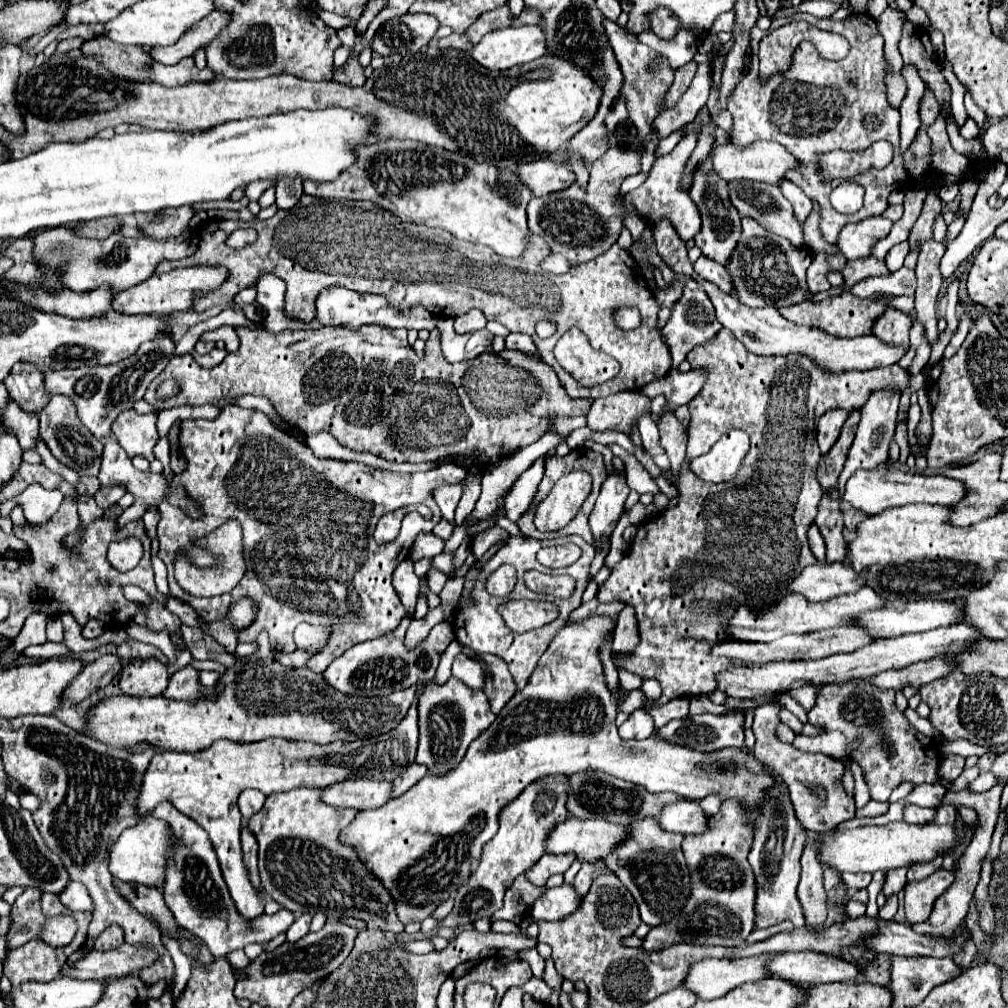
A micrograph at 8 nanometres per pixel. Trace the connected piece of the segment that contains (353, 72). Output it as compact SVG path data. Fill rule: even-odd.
M350 58L348 64L344 66L344 72L334 74L334 82L346 84L346 86L364 86L364 68L358 64L356 58Z

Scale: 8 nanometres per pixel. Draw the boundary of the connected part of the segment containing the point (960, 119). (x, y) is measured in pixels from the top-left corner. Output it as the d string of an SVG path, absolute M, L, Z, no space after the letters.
M948 60L942 62L942 74L948 78L948 82L952 86L952 114L954 114L956 126L962 128L966 124L966 120L968 120L968 114L966 114L966 108L964 108L964 92L966 92L966 88L960 84L956 74L952 72L952 66L950 66Z

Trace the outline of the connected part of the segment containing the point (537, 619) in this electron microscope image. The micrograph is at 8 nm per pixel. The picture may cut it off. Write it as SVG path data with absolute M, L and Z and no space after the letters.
M514 600L502 604L498 610L508 628L512 628L514 632L536 630L558 618L556 604L549 601Z

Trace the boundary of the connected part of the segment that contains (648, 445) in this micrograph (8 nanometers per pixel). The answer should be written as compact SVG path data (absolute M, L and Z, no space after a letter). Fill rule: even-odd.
M646 414L639 419L638 428L643 447L651 457L665 453L664 449L660 447L659 444L659 431L657 425L649 414Z

